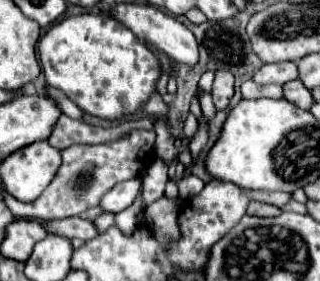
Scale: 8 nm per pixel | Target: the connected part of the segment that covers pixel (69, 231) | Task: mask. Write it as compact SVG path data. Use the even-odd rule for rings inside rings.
M79 216L55 220L47 226L47 232L57 232L67 238L81 238L81 240L93 240L95 236L99 236L97 226L91 220L83 220Z

